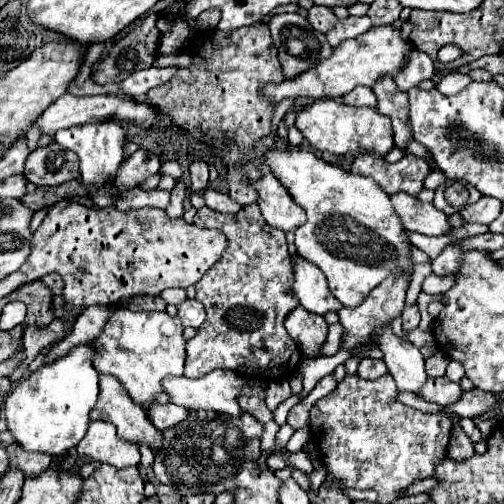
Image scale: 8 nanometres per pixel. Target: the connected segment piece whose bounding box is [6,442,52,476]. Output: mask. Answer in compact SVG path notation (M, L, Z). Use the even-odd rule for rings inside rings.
M16 442L10 444L6 450L8 450L8 456L10 456L10 466L20 468L26 476L40 474L52 462L50 454L46 454L46 452L28 452L20 444L16 444Z

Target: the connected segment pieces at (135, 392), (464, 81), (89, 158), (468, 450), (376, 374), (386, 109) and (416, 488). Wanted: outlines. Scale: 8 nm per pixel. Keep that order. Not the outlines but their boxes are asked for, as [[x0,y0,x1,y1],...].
[[94,308,184,408],[440,72,472,96],[54,120,128,188],[448,425,474,462],[358,358,388,380],[372,78,412,152],[406,478,438,494]]

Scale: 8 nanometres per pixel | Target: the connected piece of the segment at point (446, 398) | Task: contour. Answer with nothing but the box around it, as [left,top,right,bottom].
[422,376,462,406]

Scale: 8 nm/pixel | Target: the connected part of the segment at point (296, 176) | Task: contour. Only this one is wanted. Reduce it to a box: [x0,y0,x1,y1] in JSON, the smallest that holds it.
[266,148,410,306]

